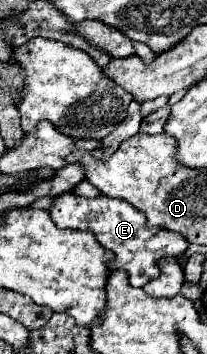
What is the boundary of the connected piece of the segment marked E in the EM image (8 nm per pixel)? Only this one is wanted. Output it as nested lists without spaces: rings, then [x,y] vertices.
[[[63,193],[55,199],[49,213],[61,229],[89,229],[95,233],[99,245],[115,253],[115,261],[111,261],[109,267],[127,271],[129,283],[133,287],[143,287],[147,281],[159,277],[159,261],[165,257],[181,257],[189,247],[189,243],[179,233],[169,233],[169,229],[161,227],[147,227],[145,215],[141,211],[121,199],[109,199],[105,195],[87,199],[73,193]]]

